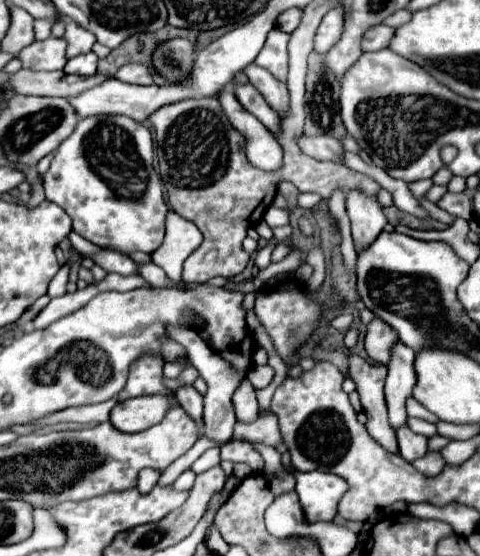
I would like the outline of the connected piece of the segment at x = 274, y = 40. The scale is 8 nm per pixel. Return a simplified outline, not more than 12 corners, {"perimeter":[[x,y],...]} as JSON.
{"perimeter":[[271,29],[257,65],[287,79],[289,33]]}

